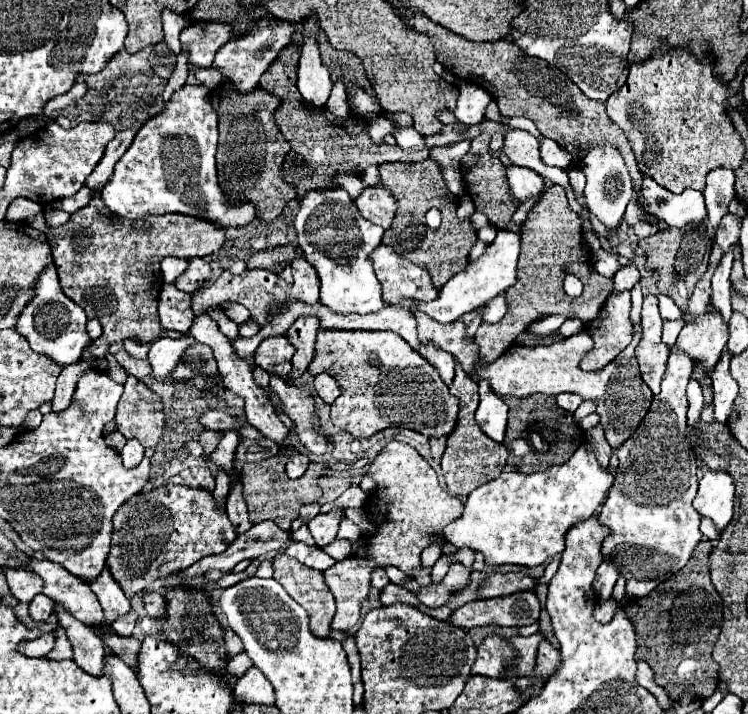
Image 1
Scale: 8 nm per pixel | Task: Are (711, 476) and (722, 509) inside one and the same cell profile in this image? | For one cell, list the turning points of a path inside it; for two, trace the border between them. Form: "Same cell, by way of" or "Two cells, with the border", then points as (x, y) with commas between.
Same cell, by way of (722, 493)

